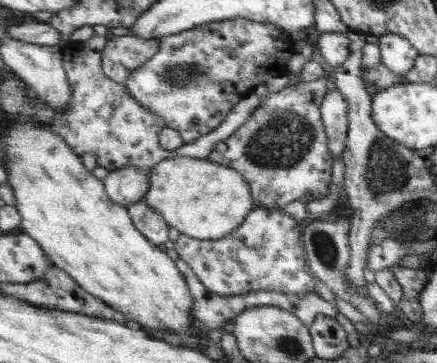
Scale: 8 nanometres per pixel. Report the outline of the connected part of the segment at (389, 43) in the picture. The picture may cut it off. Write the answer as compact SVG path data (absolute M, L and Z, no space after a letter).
M397 34L381 36L379 39L382 63L404 77L415 66L416 58L420 55L419 50L407 38Z

